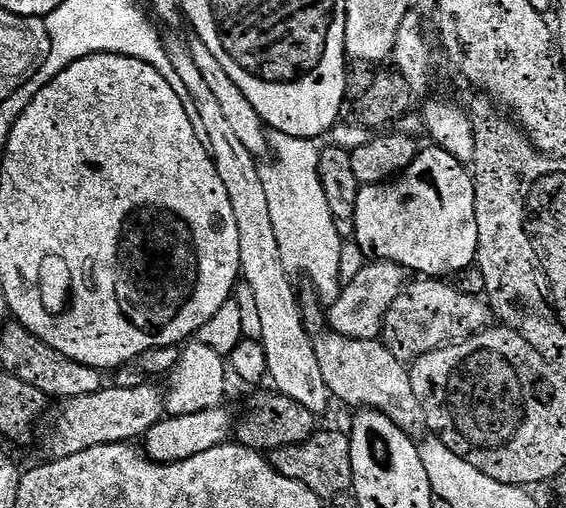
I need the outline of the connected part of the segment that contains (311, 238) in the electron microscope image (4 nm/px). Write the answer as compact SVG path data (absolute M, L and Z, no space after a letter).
M272 133L269 150L272 155L275 153L275 163L272 166L260 165L259 171L261 184L265 184L265 196L269 199L269 216L273 220L273 232L277 232L282 263L293 276L301 272L308 274L315 281L313 286L319 296L330 299L331 286L340 285L343 242L339 239L340 223L336 222L329 208L329 200L321 184L320 147L310 138Z

